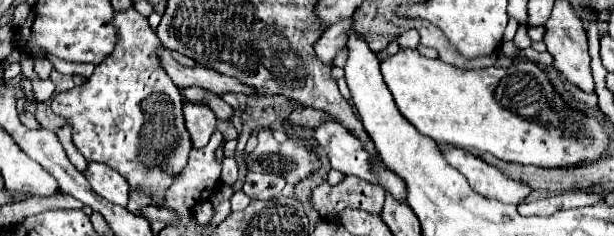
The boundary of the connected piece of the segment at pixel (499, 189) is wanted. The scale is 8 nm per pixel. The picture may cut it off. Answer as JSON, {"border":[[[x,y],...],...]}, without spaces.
{"border":[[[439,145],[439,151],[443,151],[451,167],[455,167],[459,173],[465,175],[473,191],[477,191],[479,195],[519,205],[531,193],[527,185],[511,181],[499,169],[491,167],[477,155],[471,155],[453,145]]]}

